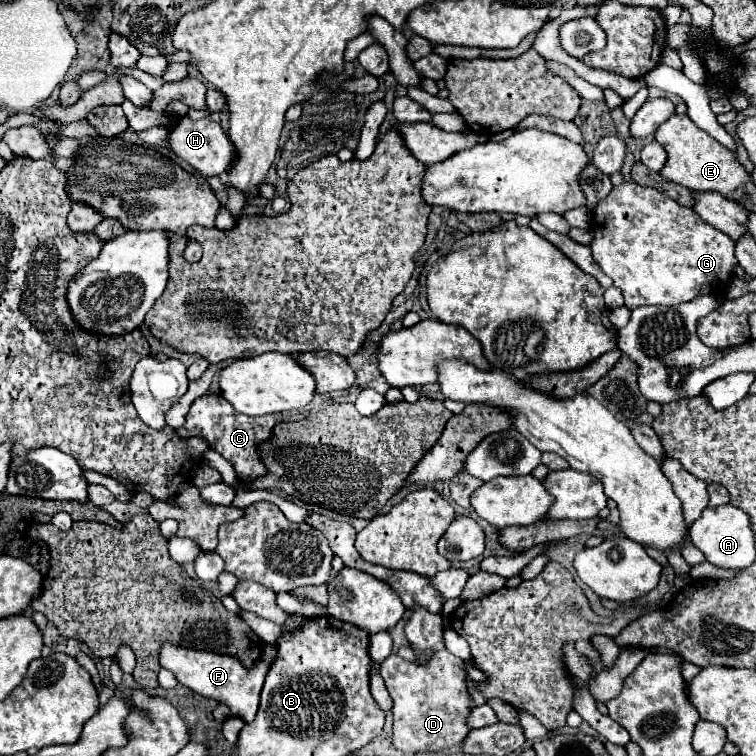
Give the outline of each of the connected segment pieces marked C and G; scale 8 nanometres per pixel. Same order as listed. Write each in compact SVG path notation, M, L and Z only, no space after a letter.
M204 394L192 402L192 406L186 414L186 424L182 428L178 428L176 434L182 438L192 438L192 436L204 438L212 450L222 454L234 466L236 476L242 482L250 482L268 472L258 452L260 452L262 440L264 442L270 440L272 428L280 420L282 420L282 414L266 414L266 416L258 416L258 418L242 416L242 414L234 412L234 408L230 404L226 404L226 400L220 394Z
M634 182L612 188L596 206L592 232L594 260L622 290L624 304L630 310L644 304L674 306L700 294L724 296L732 268L738 264L734 256L736 244L730 236L714 230L692 208L684 208L658 194L658 190Z

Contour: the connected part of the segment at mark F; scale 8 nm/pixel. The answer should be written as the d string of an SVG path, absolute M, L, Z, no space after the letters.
M170 642L162 644L162 648L160 648L160 666L170 670L180 684L184 684L186 688L190 688L196 694L202 694L202 696L208 696L208 698L214 698L214 700L226 704L232 710L232 716L238 716L244 722L250 722L256 716L258 702L260 702L260 690L262 690L264 678L270 670L270 664L278 658L278 648L266 646L262 658L268 664L262 664L262 660L258 660L258 664L254 664L254 672L246 672L246 668L242 668L240 660L234 660L232 656L198 652L194 648L176 646Z

